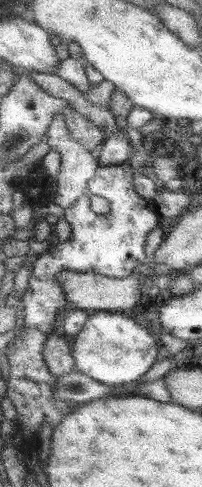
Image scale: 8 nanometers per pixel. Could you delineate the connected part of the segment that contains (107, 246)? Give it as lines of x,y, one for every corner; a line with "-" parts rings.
129,162
121,165
99,166
96,176
90,181
92,195
104,197
111,204
107,215
97,215
92,211
90,196
81,198
75,205
65,208
65,220
72,228
72,234
65,242
59,242
37,257
28,289
23,295
24,324
21,330
41,328
49,333
59,331
58,319
70,303
56,275
59,272
95,272
117,279
129,277
146,267
145,243
153,229
159,226
159,213
153,202
135,193
133,169

